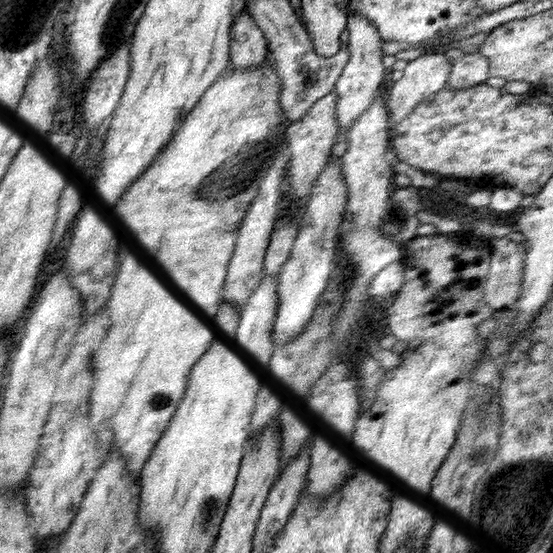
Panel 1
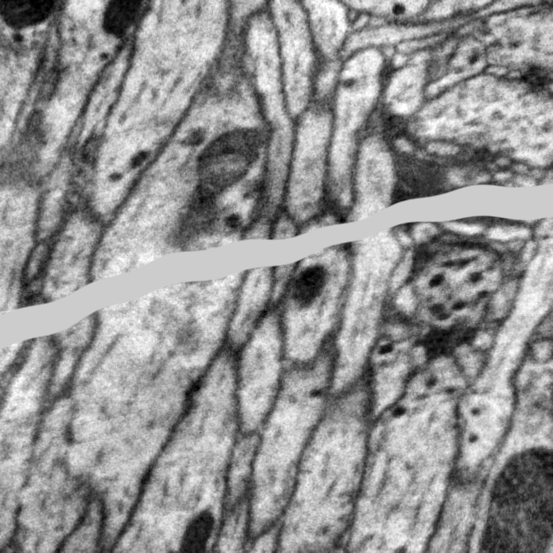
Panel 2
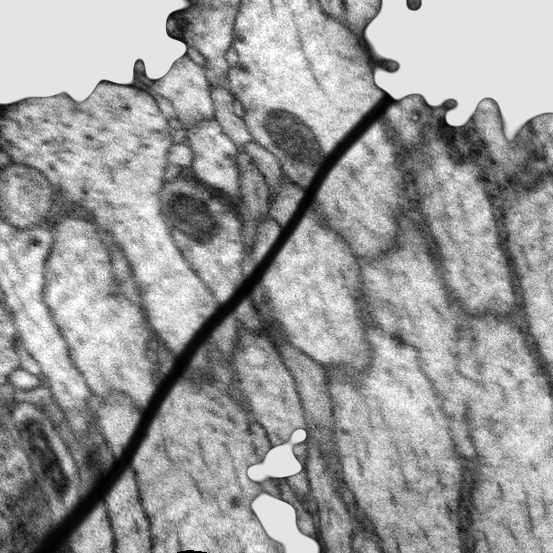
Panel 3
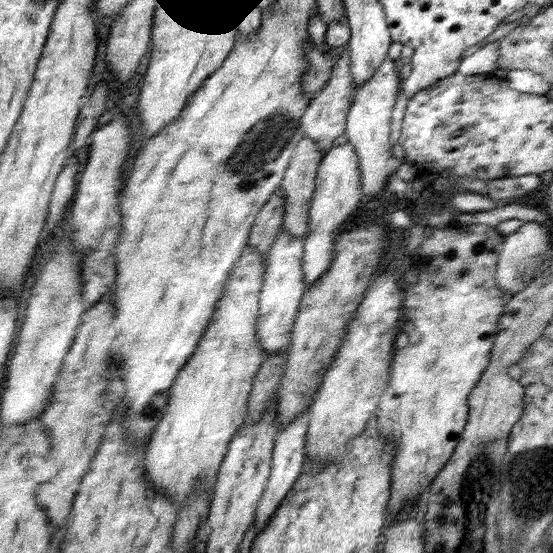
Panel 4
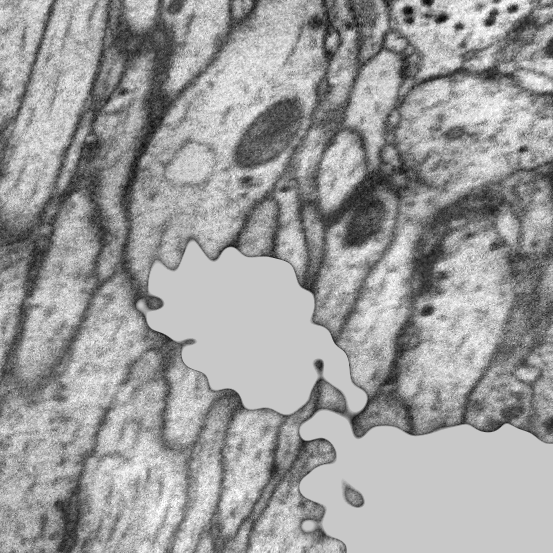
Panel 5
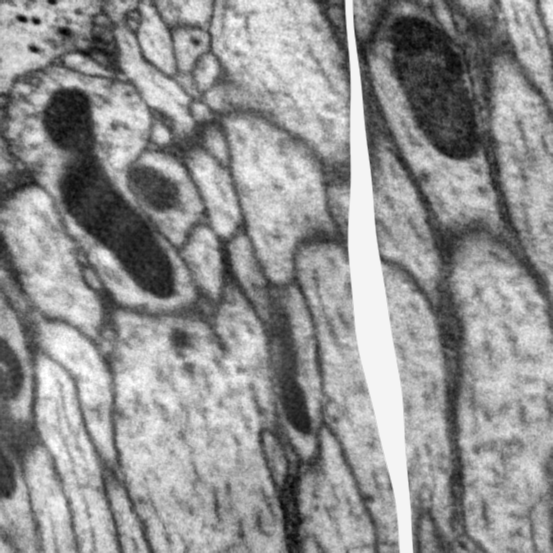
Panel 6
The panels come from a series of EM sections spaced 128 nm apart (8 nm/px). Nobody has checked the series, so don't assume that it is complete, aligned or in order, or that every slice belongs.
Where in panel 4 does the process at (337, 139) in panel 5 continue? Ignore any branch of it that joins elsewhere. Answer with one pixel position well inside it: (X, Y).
(338, 194)

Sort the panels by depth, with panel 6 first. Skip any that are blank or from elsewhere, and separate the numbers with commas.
6, 3, 5, 4, 1, 2

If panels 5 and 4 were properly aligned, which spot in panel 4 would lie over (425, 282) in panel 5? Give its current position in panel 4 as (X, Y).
(425, 282)

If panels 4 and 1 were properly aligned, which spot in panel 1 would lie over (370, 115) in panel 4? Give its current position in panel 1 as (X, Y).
(365, 121)

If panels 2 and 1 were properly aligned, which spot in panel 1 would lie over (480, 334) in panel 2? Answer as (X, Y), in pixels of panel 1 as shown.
(474, 339)

